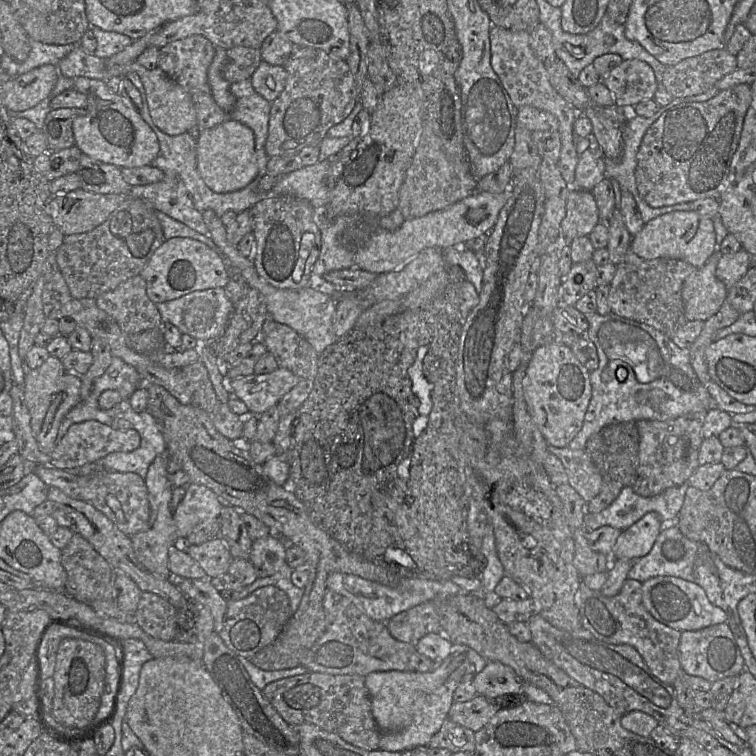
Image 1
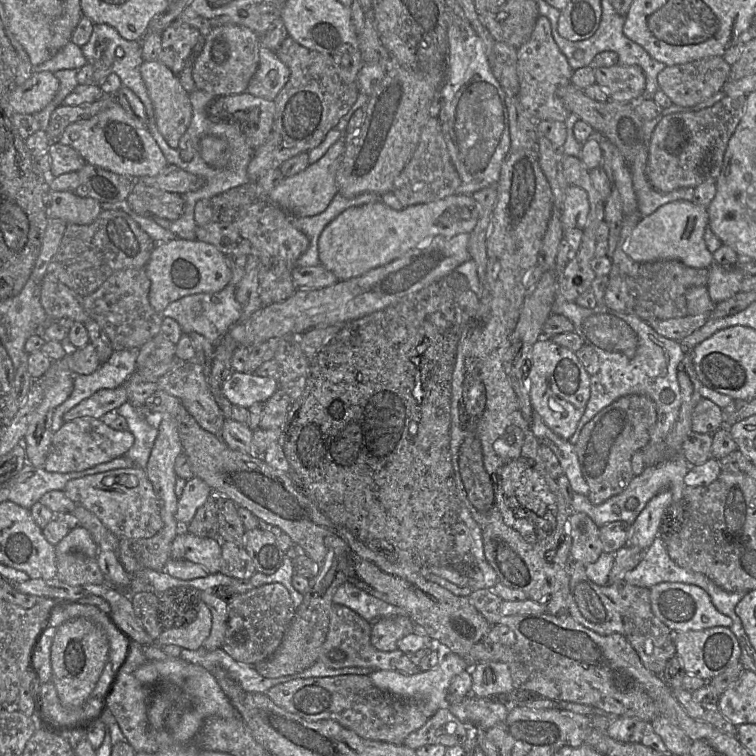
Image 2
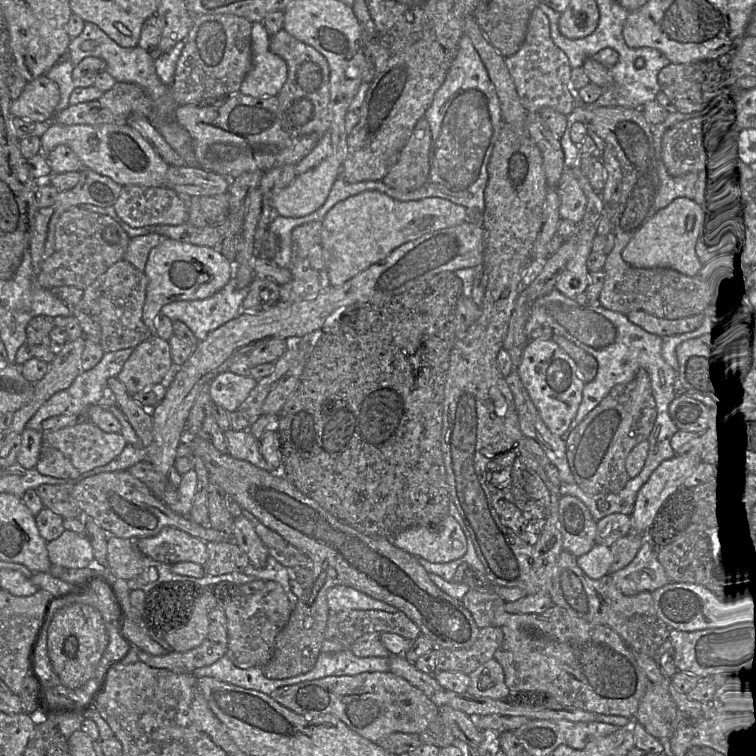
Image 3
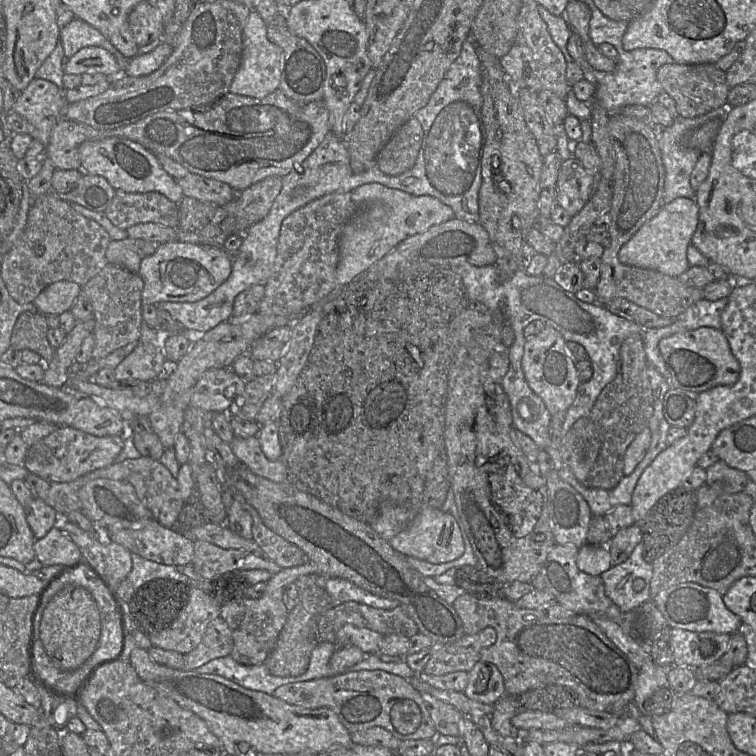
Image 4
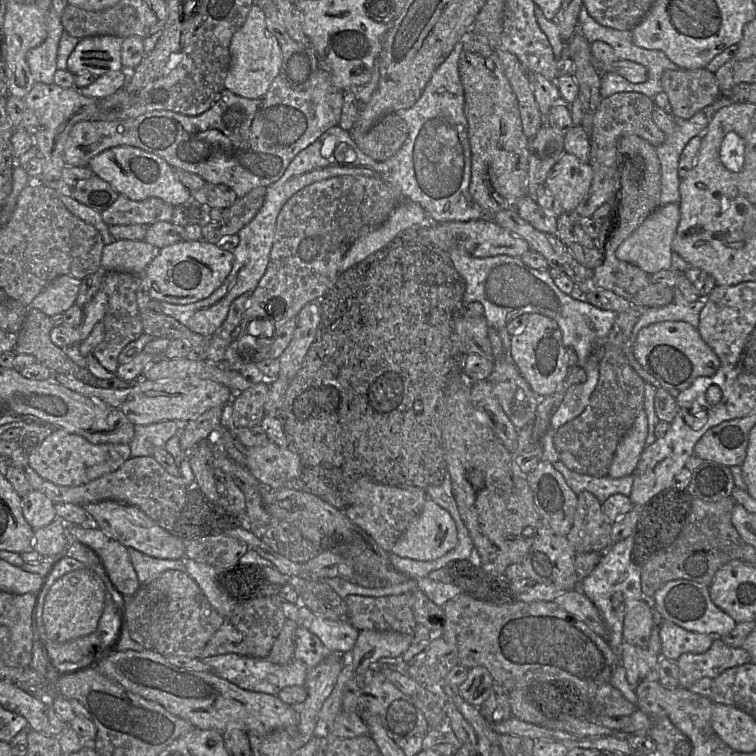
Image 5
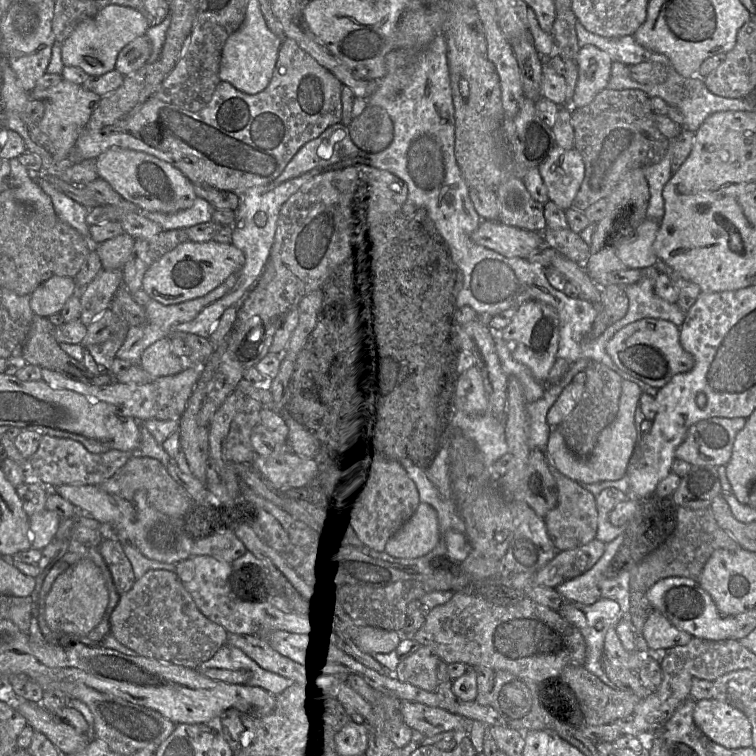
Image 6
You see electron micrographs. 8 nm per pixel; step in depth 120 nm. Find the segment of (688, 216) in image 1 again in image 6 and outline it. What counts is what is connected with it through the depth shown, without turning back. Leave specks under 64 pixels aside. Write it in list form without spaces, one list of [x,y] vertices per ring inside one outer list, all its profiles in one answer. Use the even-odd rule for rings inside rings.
[[[646,219],[631,237],[618,244],[617,256],[629,269],[648,269],[656,263],[653,244],[659,227],[659,222]]]

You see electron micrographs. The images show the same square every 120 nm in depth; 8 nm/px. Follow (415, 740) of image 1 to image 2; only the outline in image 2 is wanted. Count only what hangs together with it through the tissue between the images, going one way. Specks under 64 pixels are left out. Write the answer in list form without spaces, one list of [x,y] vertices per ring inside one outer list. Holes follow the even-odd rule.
[[[444,648],[445,658],[433,670],[420,671],[414,675],[404,675],[393,671],[378,670],[370,674],[373,684],[379,689],[389,693],[399,700],[414,701],[419,704],[422,712],[428,717],[432,717],[439,709],[449,709],[449,687],[452,680],[460,673],[470,668],[460,655],[450,652]]]

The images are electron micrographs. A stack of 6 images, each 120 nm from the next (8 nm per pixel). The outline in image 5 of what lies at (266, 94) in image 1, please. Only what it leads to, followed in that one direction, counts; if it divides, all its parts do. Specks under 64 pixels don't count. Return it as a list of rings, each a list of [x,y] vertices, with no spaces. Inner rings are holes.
[[[253,4],[246,21],[232,36],[229,46],[231,61],[225,88],[248,99],[258,99],[269,89],[281,72],[282,52],[277,39],[266,27],[263,9]]]

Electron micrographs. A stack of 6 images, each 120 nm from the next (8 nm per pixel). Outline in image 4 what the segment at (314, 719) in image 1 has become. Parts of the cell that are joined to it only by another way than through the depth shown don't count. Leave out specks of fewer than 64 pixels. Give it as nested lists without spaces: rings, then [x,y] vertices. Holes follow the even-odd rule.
[[[381,670],[347,671],[313,681],[283,685],[275,691],[274,697],[306,709],[330,708],[350,733],[381,727],[401,741],[432,740],[438,733],[422,694],[409,680]]]

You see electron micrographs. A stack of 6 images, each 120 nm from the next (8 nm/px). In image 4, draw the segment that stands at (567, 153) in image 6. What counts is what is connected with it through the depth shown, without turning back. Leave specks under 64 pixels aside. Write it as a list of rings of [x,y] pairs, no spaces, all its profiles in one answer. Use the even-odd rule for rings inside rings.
[[[578,159],[561,162],[556,186],[556,199],[567,213],[578,214],[590,199],[596,186],[597,176],[589,173]]]

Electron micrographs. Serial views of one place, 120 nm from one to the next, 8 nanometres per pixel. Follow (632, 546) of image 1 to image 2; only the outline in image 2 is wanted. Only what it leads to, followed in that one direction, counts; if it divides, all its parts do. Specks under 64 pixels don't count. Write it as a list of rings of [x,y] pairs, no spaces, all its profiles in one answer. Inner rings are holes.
[[[664,490],[654,496],[631,524],[628,544],[646,550],[659,535],[661,517],[673,502],[672,494]]]

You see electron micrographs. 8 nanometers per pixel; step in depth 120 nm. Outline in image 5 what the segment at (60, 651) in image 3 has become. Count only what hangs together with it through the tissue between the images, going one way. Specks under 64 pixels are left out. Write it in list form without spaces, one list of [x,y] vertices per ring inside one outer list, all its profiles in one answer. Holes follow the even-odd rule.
[[[88,568],[69,572],[57,579],[50,587],[43,605],[44,645],[46,640],[64,643],[92,634],[98,627],[106,596],[105,584]]]

